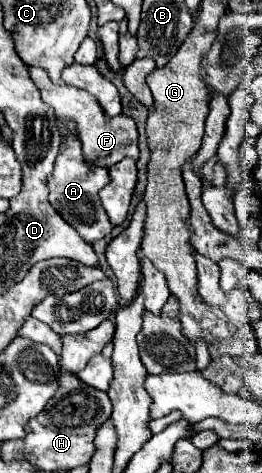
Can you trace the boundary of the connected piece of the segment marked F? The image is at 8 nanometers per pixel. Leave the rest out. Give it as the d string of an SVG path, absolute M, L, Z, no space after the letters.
M26 66L26 68L28 68L28 74L32 76L32 82L36 84L36 88L40 88L40 96L42 96L44 104L48 104L54 110L56 124L58 124L60 136L62 136L60 150L64 148L64 136L66 136L64 122L72 120L76 124L76 136L82 144L82 152L84 152L84 158L88 160L88 164L112 166L126 156L138 158L138 130L136 130L136 124L132 118L128 118L128 116L108 118L108 116L104 116L102 108L88 92L74 88L74 86L66 86L66 84L52 84L52 80L48 78L48 74L42 68L36 68L36 66Z

